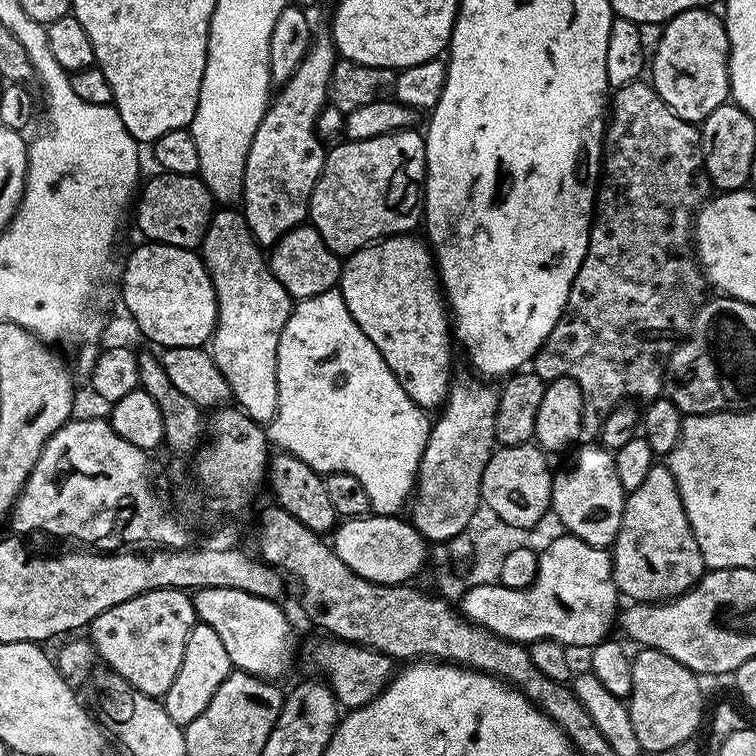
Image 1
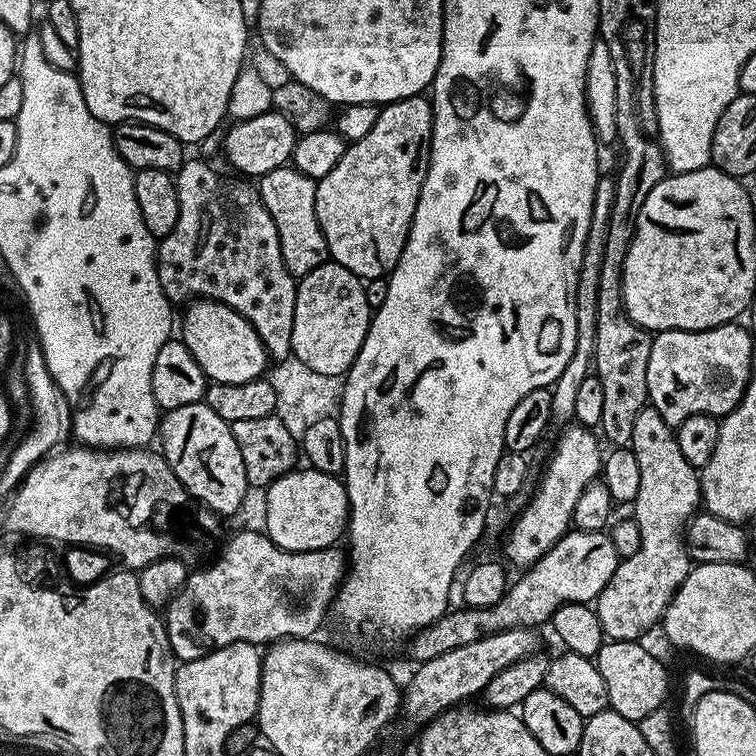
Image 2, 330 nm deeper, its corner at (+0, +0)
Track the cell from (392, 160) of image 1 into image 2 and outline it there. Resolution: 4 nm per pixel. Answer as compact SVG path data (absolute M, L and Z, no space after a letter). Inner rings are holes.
M427 95L411 96L381 107L378 122L366 138L351 141L345 147L338 166L316 181L316 217L326 238L329 257L359 276L362 281L387 277L396 268L406 246L414 210L428 173L428 155L432 145L432 101Z

